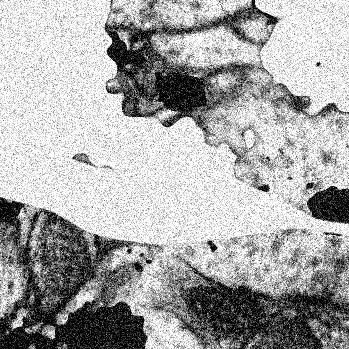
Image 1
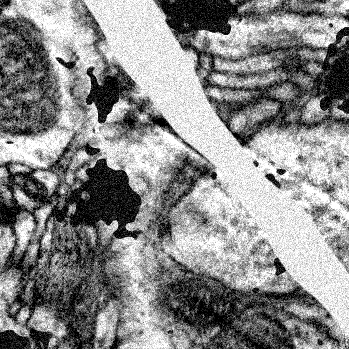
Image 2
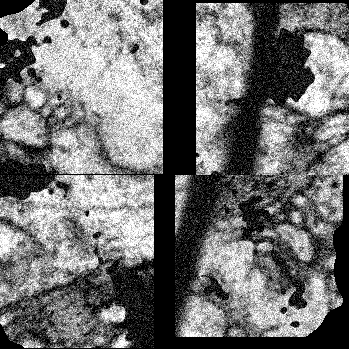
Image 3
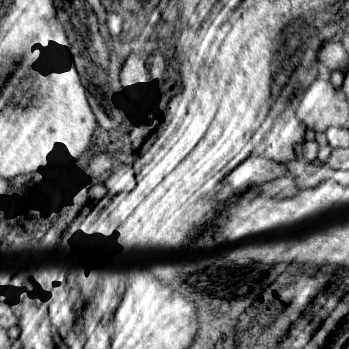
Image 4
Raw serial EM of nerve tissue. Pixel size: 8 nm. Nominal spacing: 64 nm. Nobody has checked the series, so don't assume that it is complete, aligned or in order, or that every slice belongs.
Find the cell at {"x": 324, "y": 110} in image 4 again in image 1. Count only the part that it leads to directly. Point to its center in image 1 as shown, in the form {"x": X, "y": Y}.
{"x": 219, "y": 48}

